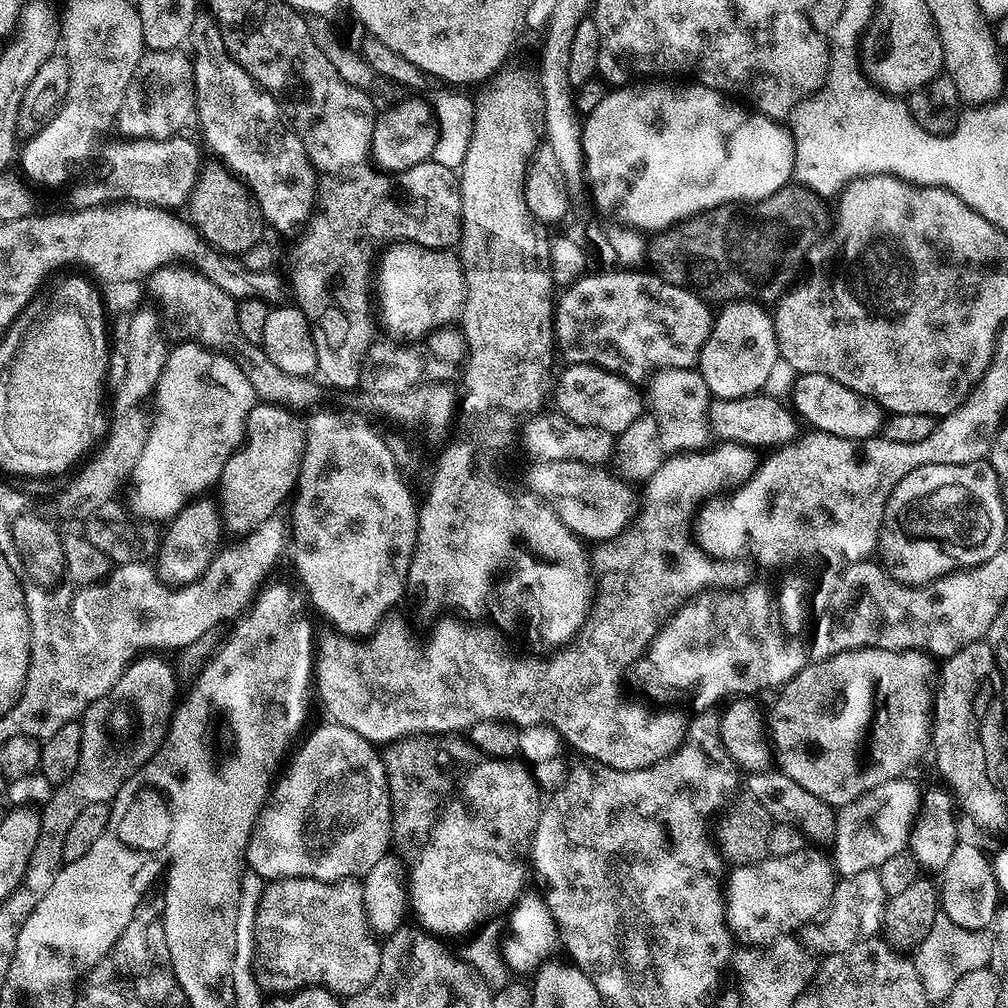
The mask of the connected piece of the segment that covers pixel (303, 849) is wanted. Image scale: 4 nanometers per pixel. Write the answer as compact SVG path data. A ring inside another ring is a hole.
M327 722L316 729L296 752L292 765L284 777L281 775L275 781L274 787L252 828L252 836L248 839L246 853L247 867L258 873L265 882L274 880L289 880L290 878L314 878L315 880L351 880L363 878L370 870L370 866L378 863L382 857L389 855L392 842L392 795L388 792L388 775L384 769L384 761L377 745L371 744L362 734L354 734L354 730L346 730L346 726L335 722Z

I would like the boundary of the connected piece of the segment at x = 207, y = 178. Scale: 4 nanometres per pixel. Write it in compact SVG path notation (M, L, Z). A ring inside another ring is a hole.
M219 162L205 163L194 188L188 196L186 216L193 228L209 246L229 256L239 257L250 246L265 239L266 225L260 208L252 198L251 192L230 169Z

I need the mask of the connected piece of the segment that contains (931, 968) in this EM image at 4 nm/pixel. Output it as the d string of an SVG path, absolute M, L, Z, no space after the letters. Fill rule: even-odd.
M936 915L934 926L930 926L930 934L926 934L926 938L922 938L922 942L914 949L914 963L918 970L918 978L930 1002L946 999L954 990L954 986L958 986L958 978L991 965L994 950L992 935L991 931L982 928L966 930L966 926L958 926L958 922L950 922L948 916Z

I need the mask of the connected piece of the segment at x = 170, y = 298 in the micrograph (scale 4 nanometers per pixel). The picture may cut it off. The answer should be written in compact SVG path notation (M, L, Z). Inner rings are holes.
M169 266L153 272L147 277L147 284L149 294L160 303L158 316L169 337L177 336L177 341L195 342L232 357L242 374L250 378L250 386L254 386L257 397L263 403L274 404L285 410L312 410L317 407L315 404L320 400L321 385L315 379L291 376L278 370L278 366L274 366L274 362L266 358L263 348L251 344L242 330L238 330L236 301L230 294L226 294L226 290L218 290L218 286L210 282L210 278L191 266Z

